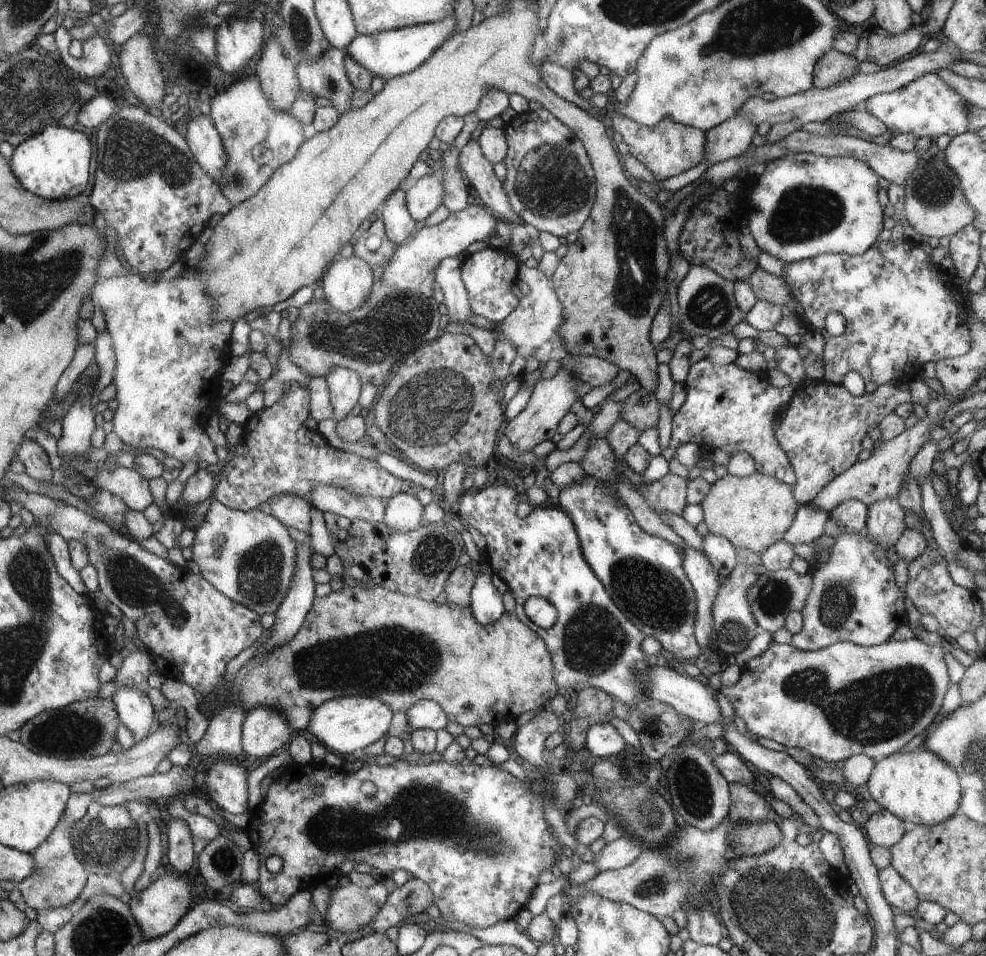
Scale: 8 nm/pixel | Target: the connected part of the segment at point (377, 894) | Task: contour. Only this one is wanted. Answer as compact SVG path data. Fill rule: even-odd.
M380 882L367 888L353 883L343 887L338 884L332 888L328 920L324 921L336 930L334 934L340 940L376 919L376 914L386 905L386 896L388 890Z

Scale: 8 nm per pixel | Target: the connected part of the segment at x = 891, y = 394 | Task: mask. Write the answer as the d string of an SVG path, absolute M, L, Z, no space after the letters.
M810 379L802 382L794 392L793 400L788 402L786 414L776 432L777 440L789 456L797 476L793 496L798 505L808 505L830 482L857 464L858 454L862 450L860 440L868 435L868 428L890 415L896 404L911 400L908 384L902 382L886 383L877 391L860 397L852 396L842 384Z

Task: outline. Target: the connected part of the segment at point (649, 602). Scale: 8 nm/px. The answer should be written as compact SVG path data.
M585 475L582 481L564 486L558 497L558 506L572 518L583 558L620 611L642 633L658 638L663 653L672 661L692 662L696 659L700 654L700 648L694 640L694 608L697 608L697 600L694 600L695 590L692 590L692 582L684 570L684 555L677 546L664 538L646 533L637 524L633 513L617 503L617 496L611 493L609 486L592 476Z

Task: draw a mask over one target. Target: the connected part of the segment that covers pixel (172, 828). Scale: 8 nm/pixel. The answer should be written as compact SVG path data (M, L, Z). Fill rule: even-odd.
M172 818L168 822L168 852L166 852L171 869L189 872L194 864L197 843L187 822L182 818Z

